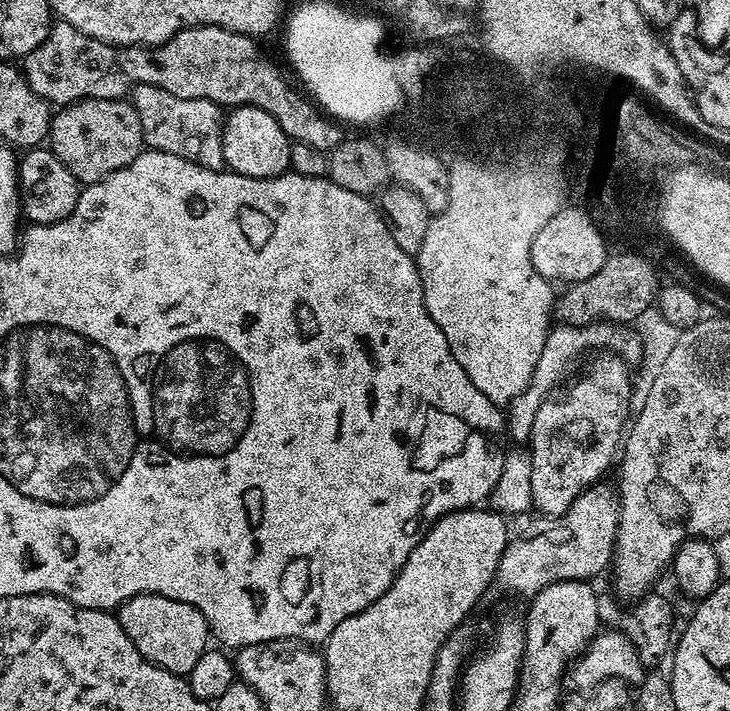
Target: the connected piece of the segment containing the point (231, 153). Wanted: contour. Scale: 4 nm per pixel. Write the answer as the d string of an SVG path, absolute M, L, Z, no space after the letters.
M242 104L229 112L232 113L223 117L224 133L219 133L218 139L223 163L231 171L250 178L270 178L289 171L292 144L282 126L278 126L278 122L274 122L274 118L266 114L266 110Z

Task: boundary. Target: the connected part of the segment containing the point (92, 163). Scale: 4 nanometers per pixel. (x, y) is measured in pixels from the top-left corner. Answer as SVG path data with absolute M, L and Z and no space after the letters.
M124 98L78 100L75 104L63 105L53 115L46 140L62 166L84 186L114 174L114 170L122 170L146 148L138 110Z

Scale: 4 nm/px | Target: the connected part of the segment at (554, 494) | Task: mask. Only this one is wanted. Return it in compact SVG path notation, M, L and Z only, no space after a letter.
M615 354L596 356L589 362L584 377L573 379L563 390L549 395L534 418L530 494L532 507L540 516L562 516L568 512L574 500L597 483L611 464L613 467L626 435L628 407L632 404L629 365Z

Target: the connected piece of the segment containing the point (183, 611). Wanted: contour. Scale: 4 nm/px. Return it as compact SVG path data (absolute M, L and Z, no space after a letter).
M147 592L130 598L125 604L120 605L118 619L120 625L126 630L130 642L134 642L138 654L145 656L151 664L156 664L168 672L173 672L176 676L187 677L188 672L194 670L198 658L202 658L202 654L208 651L210 647L208 623L200 611L186 602L178 602L174 598L166 598L162 594Z

